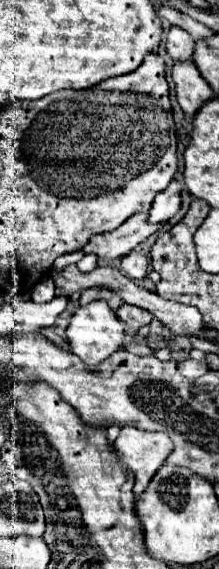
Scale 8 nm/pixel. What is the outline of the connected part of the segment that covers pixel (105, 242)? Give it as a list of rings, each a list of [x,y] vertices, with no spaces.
[[[135,213],[119,229],[91,237],[91,241],[83,247],[83,253],[97,255],[99,265],[111,263],[117,257],[125,257],[131,249],[135,249],[141,241],[153,235],[159,227],[161,225],[147,223],[147,213]]]

